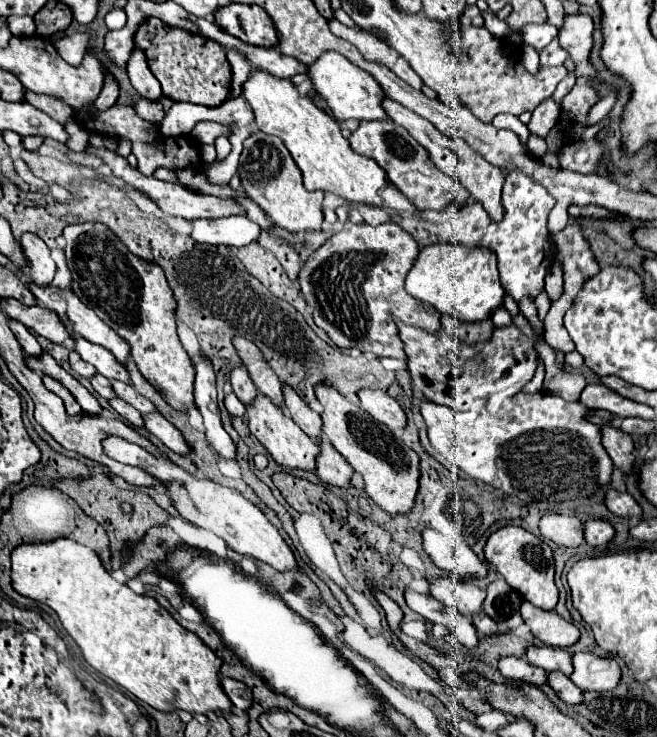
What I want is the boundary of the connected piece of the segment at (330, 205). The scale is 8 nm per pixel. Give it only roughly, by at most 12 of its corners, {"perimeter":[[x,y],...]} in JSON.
{"perimeter":[[325,195],[323,215],[329,225],[337,223],[335,209],[343,203],[337,195]]}

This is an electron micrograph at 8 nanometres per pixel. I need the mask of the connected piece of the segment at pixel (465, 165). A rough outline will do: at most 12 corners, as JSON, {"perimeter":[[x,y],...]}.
{"perimeter":[[383,101],[431,161],[491,219],[503,219],[505,175],[463,141],[435,131],[401,103]]}

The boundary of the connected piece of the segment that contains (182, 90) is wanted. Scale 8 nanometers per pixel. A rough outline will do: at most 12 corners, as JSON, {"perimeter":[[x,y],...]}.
{"perimeter":[[147,19],[135,33],[169,99],[217,107],[231,67],[213,39]]}

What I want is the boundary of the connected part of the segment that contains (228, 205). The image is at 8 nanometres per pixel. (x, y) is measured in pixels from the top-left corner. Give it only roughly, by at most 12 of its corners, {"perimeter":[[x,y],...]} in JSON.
{"perimeter":[[107,149],[99,155],[119,179],[165,213],[185,219],[245,215],[237,201],[189,191],[131,167]]}

